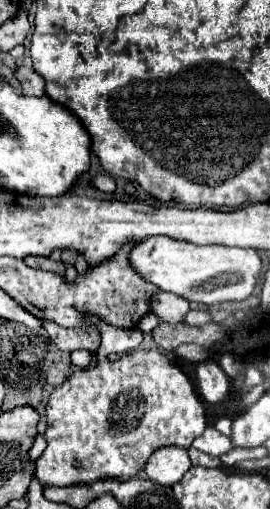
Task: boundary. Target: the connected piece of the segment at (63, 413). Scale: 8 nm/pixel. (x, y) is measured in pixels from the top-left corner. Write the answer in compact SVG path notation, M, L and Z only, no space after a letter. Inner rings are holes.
M133 350L125 356L121 356L119 360L115 362L109 362L107 358L101 360L95 368L85 368L85 370L77 370L73 372L61 386L57 386L53 390L53 394L49 396L49 402L47 402L47 432L45 432L45 440L47 440L47 448L45 452L41 454L39 460L35 460L35 476L39 478L39 482L45 486L45 484L51 484L51 486L73 486L73 484L87 484L87 482L95 482L95 480L103 480L103 478L133 478L147 462L147 458L157 450L157 448L163 448L163 446L179 446L179 448L191 448L193 440L197 436L203 434L207 426L207 418L205 418L205 408L201 404L201 400L197 398L193 386L189 386L189 378L161 352L157 350Z

